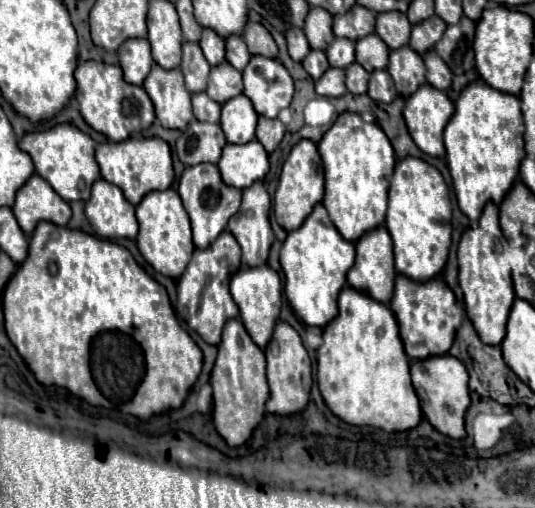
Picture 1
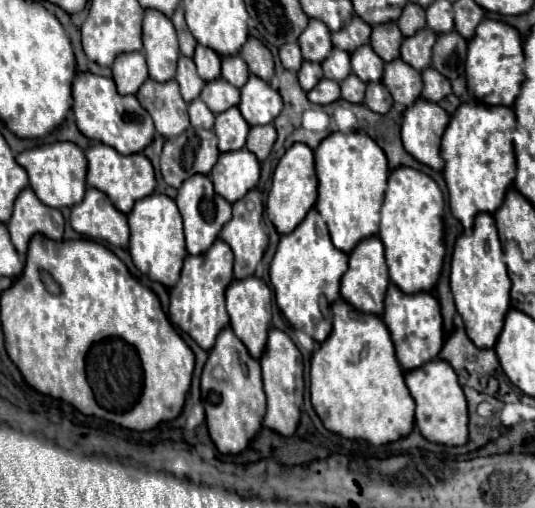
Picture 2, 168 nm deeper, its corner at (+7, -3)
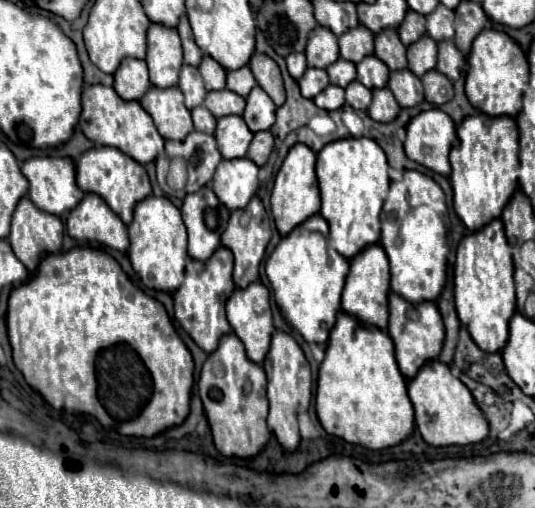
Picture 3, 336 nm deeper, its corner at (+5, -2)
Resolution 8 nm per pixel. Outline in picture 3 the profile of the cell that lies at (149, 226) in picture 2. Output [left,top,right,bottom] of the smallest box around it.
[129,196,187,294]

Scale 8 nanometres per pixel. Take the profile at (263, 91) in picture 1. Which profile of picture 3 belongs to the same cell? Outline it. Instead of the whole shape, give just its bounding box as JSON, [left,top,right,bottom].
[243,86,277,134]

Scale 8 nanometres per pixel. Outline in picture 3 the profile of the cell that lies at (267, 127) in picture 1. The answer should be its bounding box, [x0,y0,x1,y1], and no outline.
[247,132,273,166]

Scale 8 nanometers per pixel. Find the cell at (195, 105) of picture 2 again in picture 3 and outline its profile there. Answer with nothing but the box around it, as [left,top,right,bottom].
[191,106,217,132]

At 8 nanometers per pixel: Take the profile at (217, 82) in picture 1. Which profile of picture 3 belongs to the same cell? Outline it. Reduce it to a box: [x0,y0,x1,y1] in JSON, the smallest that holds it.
[205,90,245,118]

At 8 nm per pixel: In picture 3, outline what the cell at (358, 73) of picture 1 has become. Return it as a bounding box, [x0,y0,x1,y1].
[345,80,371,110]

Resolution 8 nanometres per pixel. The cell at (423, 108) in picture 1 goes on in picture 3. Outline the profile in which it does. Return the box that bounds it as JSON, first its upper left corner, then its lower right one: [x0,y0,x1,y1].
[405,110,455,176]

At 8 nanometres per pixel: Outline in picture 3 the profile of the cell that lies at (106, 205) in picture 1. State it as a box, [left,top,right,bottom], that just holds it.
[67,194,129,252]

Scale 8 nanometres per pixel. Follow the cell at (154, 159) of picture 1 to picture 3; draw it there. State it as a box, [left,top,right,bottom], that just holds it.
[75,146,151,224]

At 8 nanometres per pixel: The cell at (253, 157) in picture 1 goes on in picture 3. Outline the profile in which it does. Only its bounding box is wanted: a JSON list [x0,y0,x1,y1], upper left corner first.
[211,158,259,208]

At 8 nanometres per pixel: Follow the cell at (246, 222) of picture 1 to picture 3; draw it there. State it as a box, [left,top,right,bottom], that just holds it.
[221,198,271,288]

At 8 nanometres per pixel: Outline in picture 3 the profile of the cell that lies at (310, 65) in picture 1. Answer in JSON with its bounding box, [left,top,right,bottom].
[299,68,329,98]

